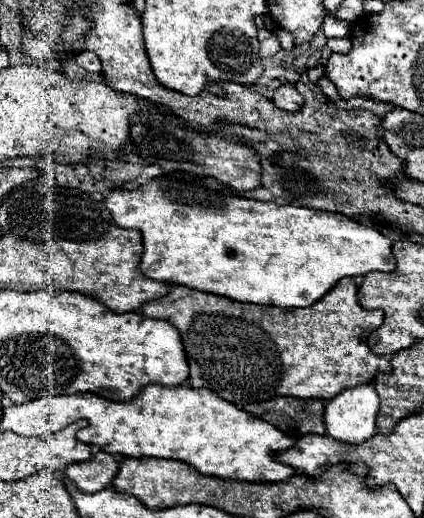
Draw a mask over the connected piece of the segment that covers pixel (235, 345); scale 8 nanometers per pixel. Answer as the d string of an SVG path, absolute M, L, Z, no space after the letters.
M343 278L331 288L321 300L307 308L279 308L274 306L253 306L233 302L229 298L197 292L187 286L171 286L169 294L145 302L141 314L147 318L169 320L181 334L187 362L191 368L189 386L209 388L223 400L243 408L251 402L265 402L279 396L293 398L317 398L329 400L341 390L365 384L379 372L389 372L391 364L387 358L377 356L365 346L369 330L375 330L383 322L381 310L365 310L357 302L357 284L353 278Z

